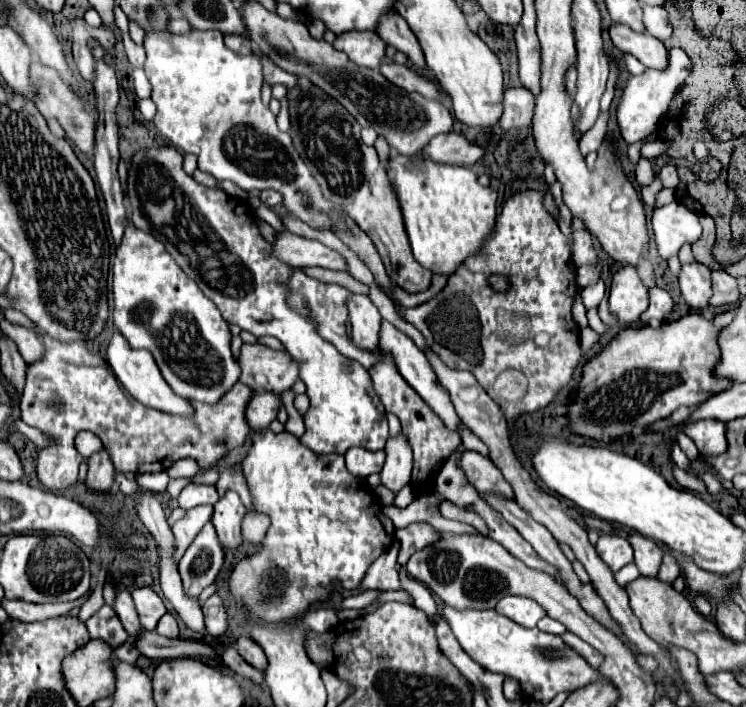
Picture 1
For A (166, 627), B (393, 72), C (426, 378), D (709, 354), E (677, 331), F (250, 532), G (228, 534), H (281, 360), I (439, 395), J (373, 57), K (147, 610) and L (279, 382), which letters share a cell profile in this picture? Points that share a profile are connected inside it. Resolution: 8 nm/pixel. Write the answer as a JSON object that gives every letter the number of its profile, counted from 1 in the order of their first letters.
{"A":1,"B":2,"C":3,"D":4,"E":4,"F":5,"G":6,"H":7,"I":3,"J":8,"K":9,"L":7}

